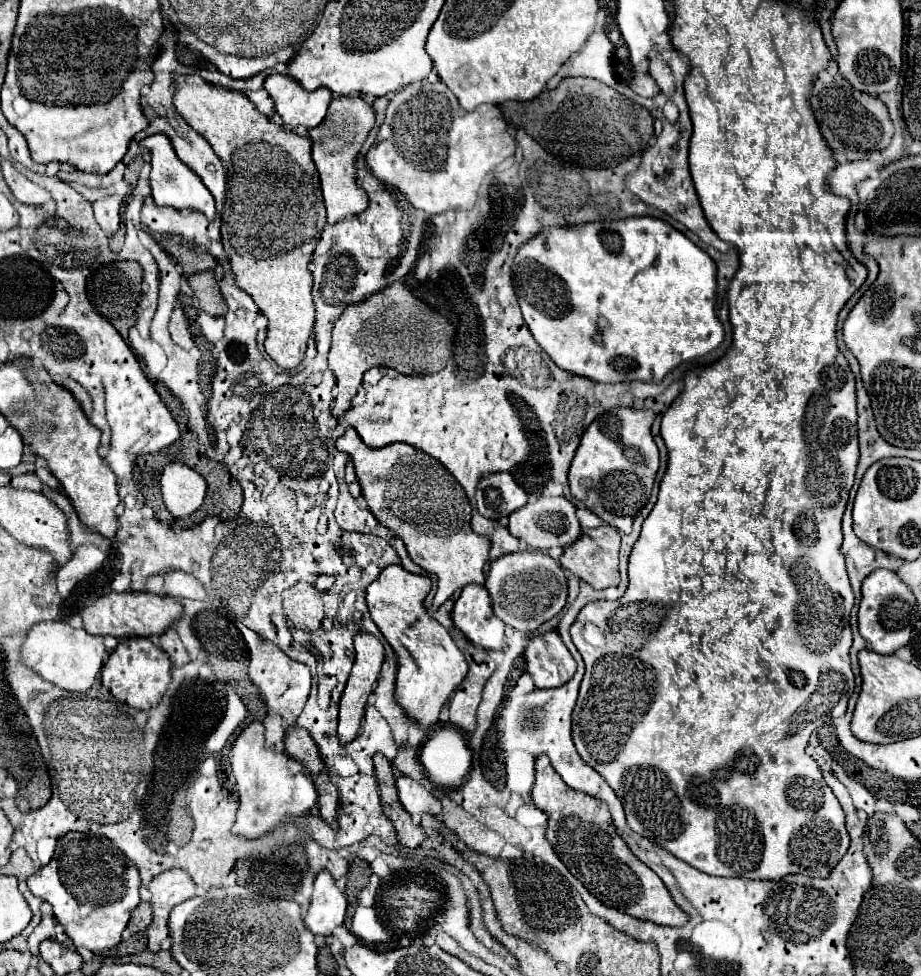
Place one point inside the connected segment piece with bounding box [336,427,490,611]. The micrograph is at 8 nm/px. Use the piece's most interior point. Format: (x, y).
(412, 494)

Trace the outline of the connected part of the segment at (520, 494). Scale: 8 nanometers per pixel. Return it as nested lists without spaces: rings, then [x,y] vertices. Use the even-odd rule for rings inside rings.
[[[494,473],[480,479],[476,487],[476,505],[480,515],[498,521],[500,525],[508,523],[508,515],[524,507],[528,495],[522,487],[516,485],[510,473]]]

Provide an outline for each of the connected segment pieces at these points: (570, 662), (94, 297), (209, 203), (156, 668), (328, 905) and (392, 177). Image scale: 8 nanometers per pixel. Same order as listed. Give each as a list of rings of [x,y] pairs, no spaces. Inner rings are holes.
[[[556,631],[532,637],[524,655],[526,671],[540,689],[562,687],[574,677],[576,661]]]
[[[116,261],[102,265],[88,279],[88,299],[92,307],[102,317],[110,319],[110,323],[118,329],[118,333],[124,339],[128,339],[128,329],[134,327],[136,323],[136,311],[138,311],[136,307],[140,305],[140,297],[142,297],[140,285],[142,285],[142,267],[134,261]]]
[[[164,133],[150,135],[146,137],[140,145],[148,147],[152,153],[152,171],[150,171],[150,187],[152,187],[152,197],[158,205],[164,207],[174,207],[174,209],[192,209],[192,211],[202,211],[208,219],[214,219],[214,197],[206,189],[206,185],[200,181],[200,177],[182,165],[182,161],[174,155],[174,147],[170,139]]]
[[[130,637],[116,645],[116,649],[110,653],[108,661],[102,667],[102,685],[110,689],[110,693],[134,707],[134,709],[150,709],[160,703],[160,697],[168,689],[170,683],[170,659],[168,655],[150,643],[146,637]]]
[[[320,871],[314,881],[314,893],[304,923],[314,935],[330,935],[334,927],[344,923],[346,905],[348,901],[336,887],[332,875],[328,871]]]
[[[420,81],[398,91],[388,103],[386,121],[378,131],[376,143],[366,153],[366,165],[376,179],[400,189],[412,207],[422,209],[428,215],[438,215],[448,209],[472,209],[484,177],[504,159],[512,157],[514,151],[516,137],[510,133],[508,123],[496,105],[486,103],[468,113],[458,105],[458,99],[442,81],[434,85]]]

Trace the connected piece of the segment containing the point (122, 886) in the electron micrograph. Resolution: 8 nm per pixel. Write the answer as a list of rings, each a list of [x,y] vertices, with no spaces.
[[[68,833],[58,839],[52,861],[40,869],[40,873],[28,879],[28,889],[32,895],[48,901],[54,907],[54,915],[58,923],[64,927],[76,949],[90,949],[92,953],[102,953],[120,943],[122,931],[126,929],[132,911],[140,903],[140,875],[138,869],[128,865],[124,853],[106,837],[88,837],[84,833]]]

